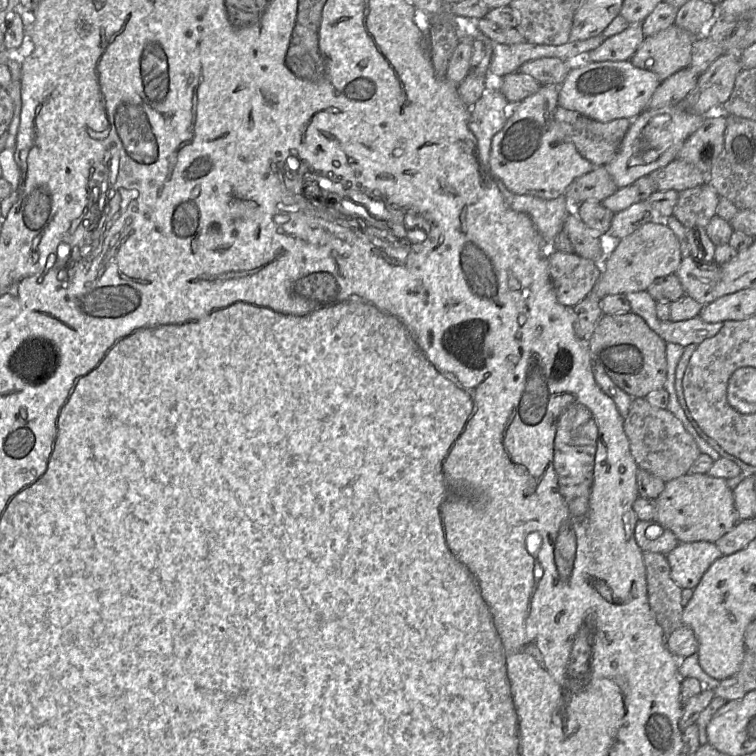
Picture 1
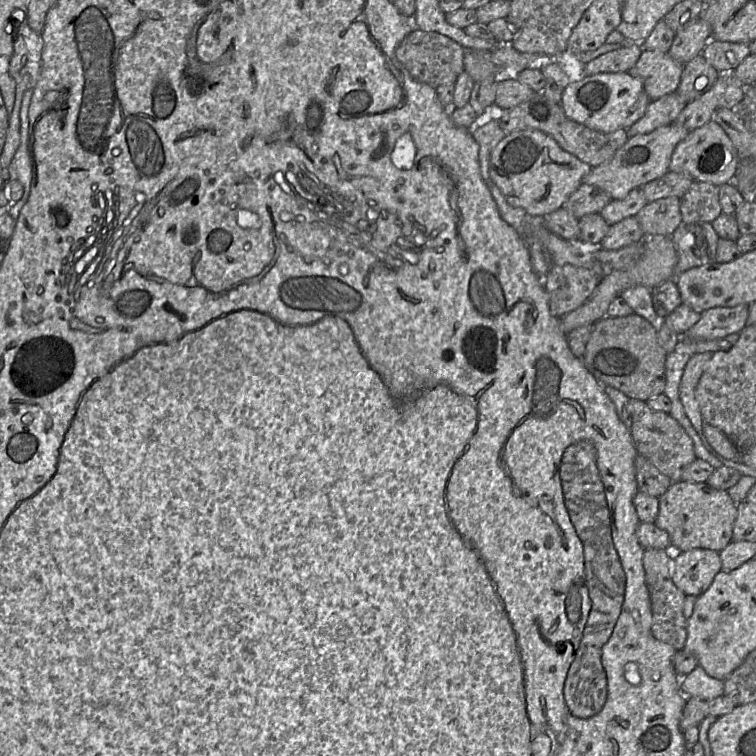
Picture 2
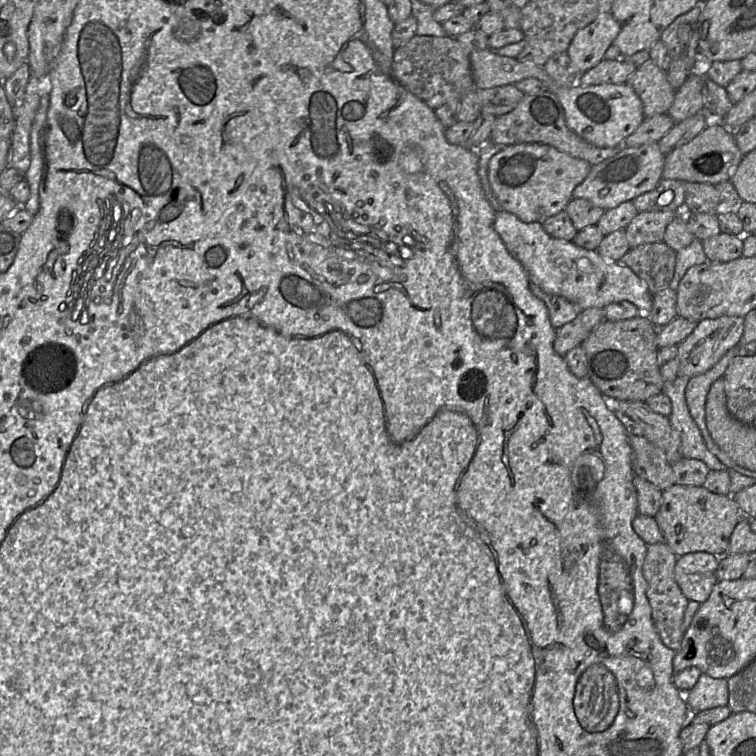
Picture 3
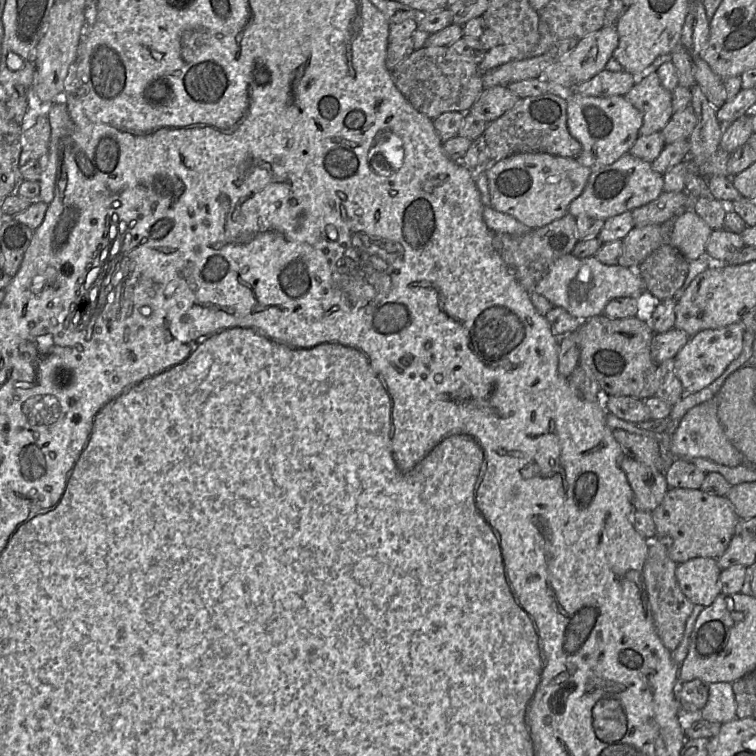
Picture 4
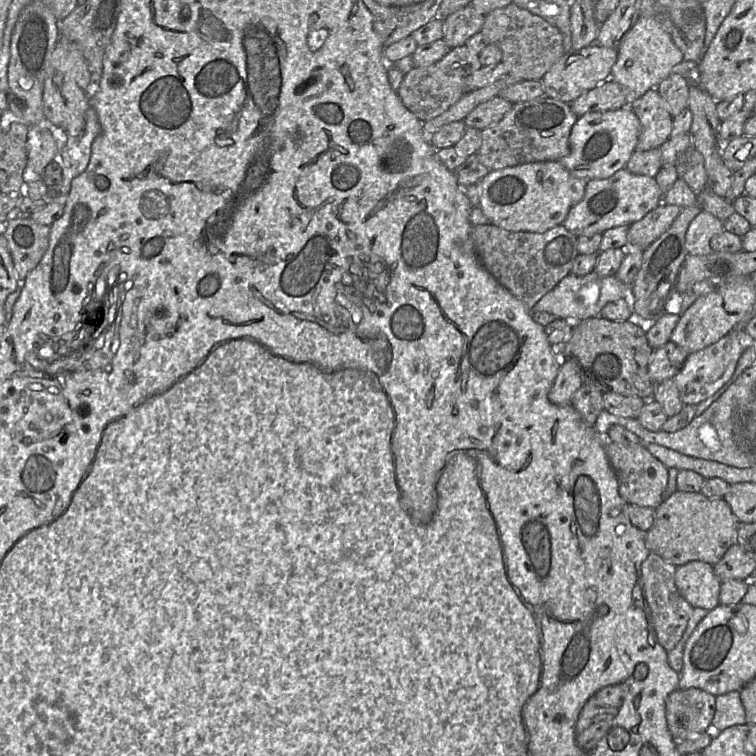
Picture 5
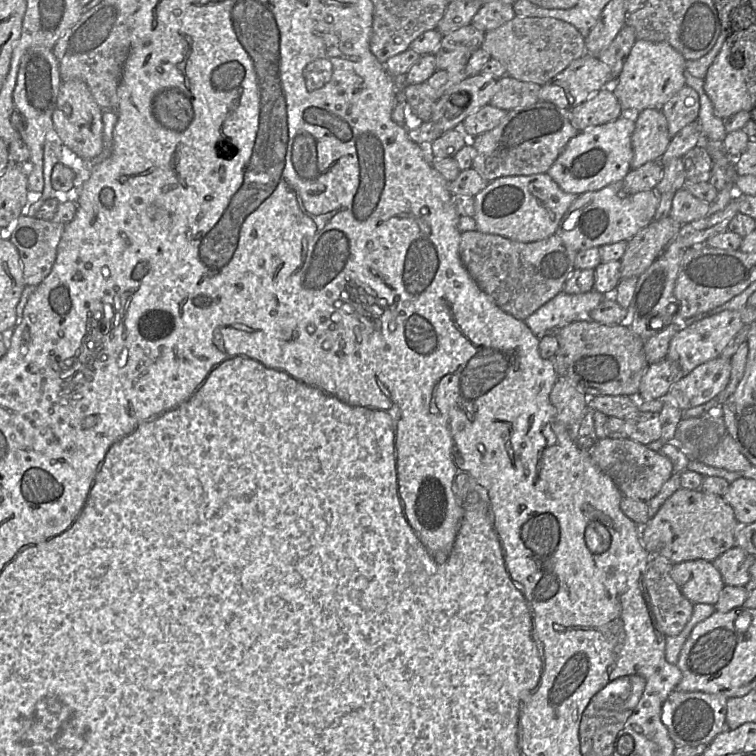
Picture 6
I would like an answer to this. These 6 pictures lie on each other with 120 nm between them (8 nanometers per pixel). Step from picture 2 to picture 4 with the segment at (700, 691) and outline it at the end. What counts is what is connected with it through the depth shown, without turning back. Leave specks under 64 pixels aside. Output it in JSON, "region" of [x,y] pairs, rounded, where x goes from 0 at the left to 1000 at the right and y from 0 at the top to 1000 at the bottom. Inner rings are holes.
{"region":[[[966,902],[937,905],[937,925],[926,939],[926,947],[934,954],[962,956],[975,950],[974,926]]]}

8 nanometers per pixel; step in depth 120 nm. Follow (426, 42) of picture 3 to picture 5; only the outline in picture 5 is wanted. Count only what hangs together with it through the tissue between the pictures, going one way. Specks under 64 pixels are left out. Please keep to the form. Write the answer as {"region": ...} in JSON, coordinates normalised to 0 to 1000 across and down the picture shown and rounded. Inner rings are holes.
{"region":[[[575,85],[546,89],[534,99],[525,124],[556,160],[566,160],[614,127],[614,104],[589,97]]]}

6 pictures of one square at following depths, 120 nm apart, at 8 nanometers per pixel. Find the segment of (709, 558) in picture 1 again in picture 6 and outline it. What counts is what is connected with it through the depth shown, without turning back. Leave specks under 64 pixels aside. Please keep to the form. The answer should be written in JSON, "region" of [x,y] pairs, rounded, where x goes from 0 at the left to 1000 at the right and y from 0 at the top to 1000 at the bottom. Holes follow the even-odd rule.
{"region":[[[931,741],[907,742],[889,750],[888,763],[899,784],[917,800],[944,802],[959,776],[943,745]]]}

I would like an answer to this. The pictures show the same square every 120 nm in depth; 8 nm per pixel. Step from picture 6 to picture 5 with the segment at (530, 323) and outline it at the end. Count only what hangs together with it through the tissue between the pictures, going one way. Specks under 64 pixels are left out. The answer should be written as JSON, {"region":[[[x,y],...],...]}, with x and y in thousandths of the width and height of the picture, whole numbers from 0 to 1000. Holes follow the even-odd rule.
{"region":[[[787,358],[774,365],[753,362],[728,386],[721,389],[702,409],[708,413],[724,413],[735,421],[766,427],[794,418],[796,407],[817,396],[833,396],[835,380],[821,373],[815,365],[795,366]]]}

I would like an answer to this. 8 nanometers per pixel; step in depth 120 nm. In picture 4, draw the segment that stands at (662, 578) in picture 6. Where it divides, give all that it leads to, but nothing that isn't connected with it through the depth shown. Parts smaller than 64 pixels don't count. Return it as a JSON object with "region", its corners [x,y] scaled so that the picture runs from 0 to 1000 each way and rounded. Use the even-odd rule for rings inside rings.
{"region":[[[873,713],[858,714],[858,728],[852,743],[851,758],[857,794],[869,839],[877,853],[886,861],[899,852],[918,799],[902,784],[894,767],[897,746],[884,734],[880,717]]]}

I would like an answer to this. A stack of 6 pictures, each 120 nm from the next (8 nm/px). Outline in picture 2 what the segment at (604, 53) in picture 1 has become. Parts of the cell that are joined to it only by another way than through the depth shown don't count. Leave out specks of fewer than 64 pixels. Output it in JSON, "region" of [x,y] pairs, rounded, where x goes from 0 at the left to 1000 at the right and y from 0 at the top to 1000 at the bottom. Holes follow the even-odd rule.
{"region":[[[837,57],[803,69],[774,86],[775,101],[791,97],[832,95],[843,83],[849,69],[849,58]]]}

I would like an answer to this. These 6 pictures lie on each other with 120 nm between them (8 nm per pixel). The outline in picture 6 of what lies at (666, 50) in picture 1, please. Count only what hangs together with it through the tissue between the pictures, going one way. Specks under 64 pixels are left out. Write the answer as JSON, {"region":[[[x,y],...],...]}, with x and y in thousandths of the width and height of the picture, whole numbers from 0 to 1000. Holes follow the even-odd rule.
{"region":[[[857,143],[844,148],[836,177],[835,224],[843,224],[860,213],[872,213],[886,184],[884,163],[874,146]]]}

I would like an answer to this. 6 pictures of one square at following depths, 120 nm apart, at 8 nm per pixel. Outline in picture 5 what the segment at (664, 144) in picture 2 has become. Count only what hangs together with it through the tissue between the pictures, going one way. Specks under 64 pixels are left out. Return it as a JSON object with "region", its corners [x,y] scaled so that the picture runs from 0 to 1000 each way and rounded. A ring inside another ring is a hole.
{"region":[[[819,224],[800,237],[783,237],[775,243],[772,261],[761,270],[743,298],[762,313],[780,312],[821,298],[835,298],[849,290],[877,266],[877,257],[866,235]]]}

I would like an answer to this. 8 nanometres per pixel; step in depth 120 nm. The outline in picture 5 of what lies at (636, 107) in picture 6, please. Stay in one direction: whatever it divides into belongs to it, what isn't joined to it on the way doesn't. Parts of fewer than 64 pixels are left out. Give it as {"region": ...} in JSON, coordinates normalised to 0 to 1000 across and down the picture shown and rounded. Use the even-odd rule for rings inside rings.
{"region":[[[845,22],[840,33],[823,49],[816,79],[810,90],[811,106],[824,114],[828,138],[835,138],[889,98],[889,90],[902,82],[903,73],[886,45],[865,25]]]}

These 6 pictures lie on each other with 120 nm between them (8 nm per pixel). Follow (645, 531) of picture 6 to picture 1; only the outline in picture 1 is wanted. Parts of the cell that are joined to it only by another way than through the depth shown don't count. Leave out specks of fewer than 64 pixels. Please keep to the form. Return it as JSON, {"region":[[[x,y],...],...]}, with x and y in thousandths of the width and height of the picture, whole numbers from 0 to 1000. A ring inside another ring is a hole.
{"region":[[[909,626],[880,640],[868,663],[868,685],[877,697],[885,700],[898,718],[935,716],[947,718],[976,690],[971,669],[970,649],[962,635],[935,627]]]}

